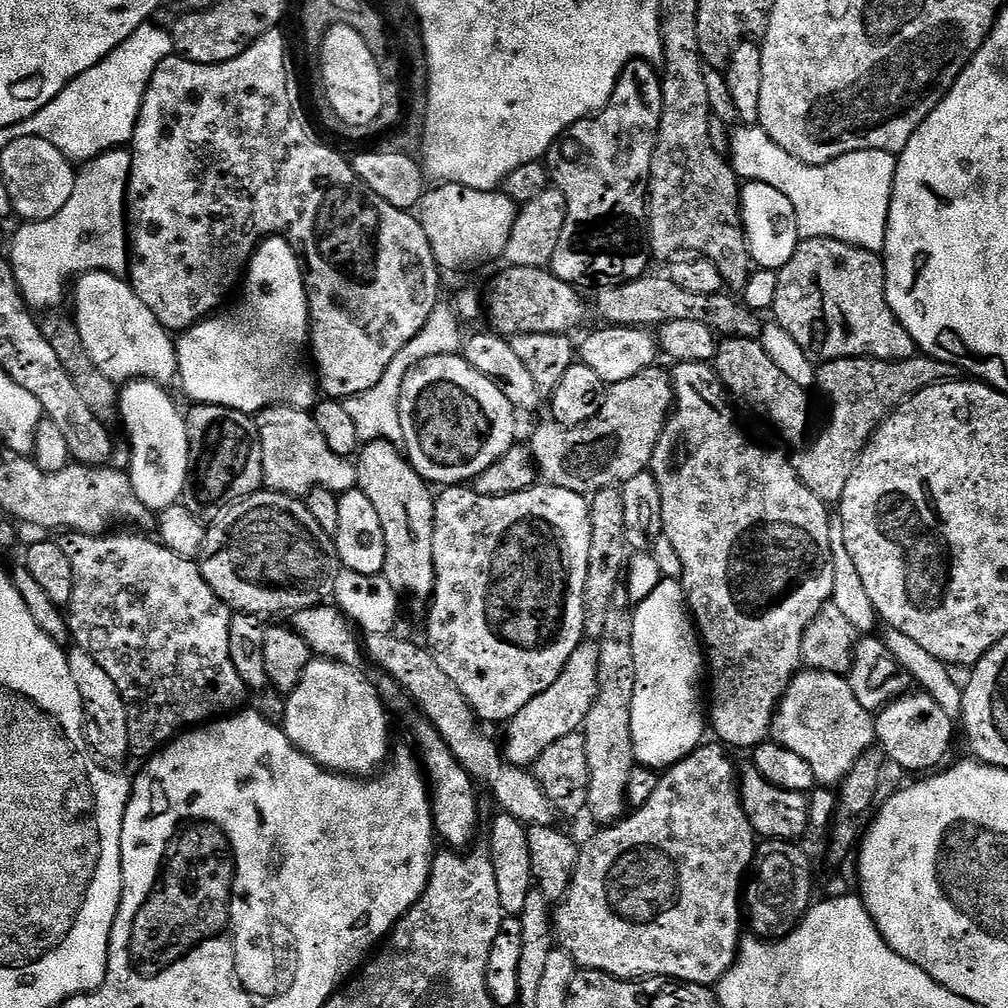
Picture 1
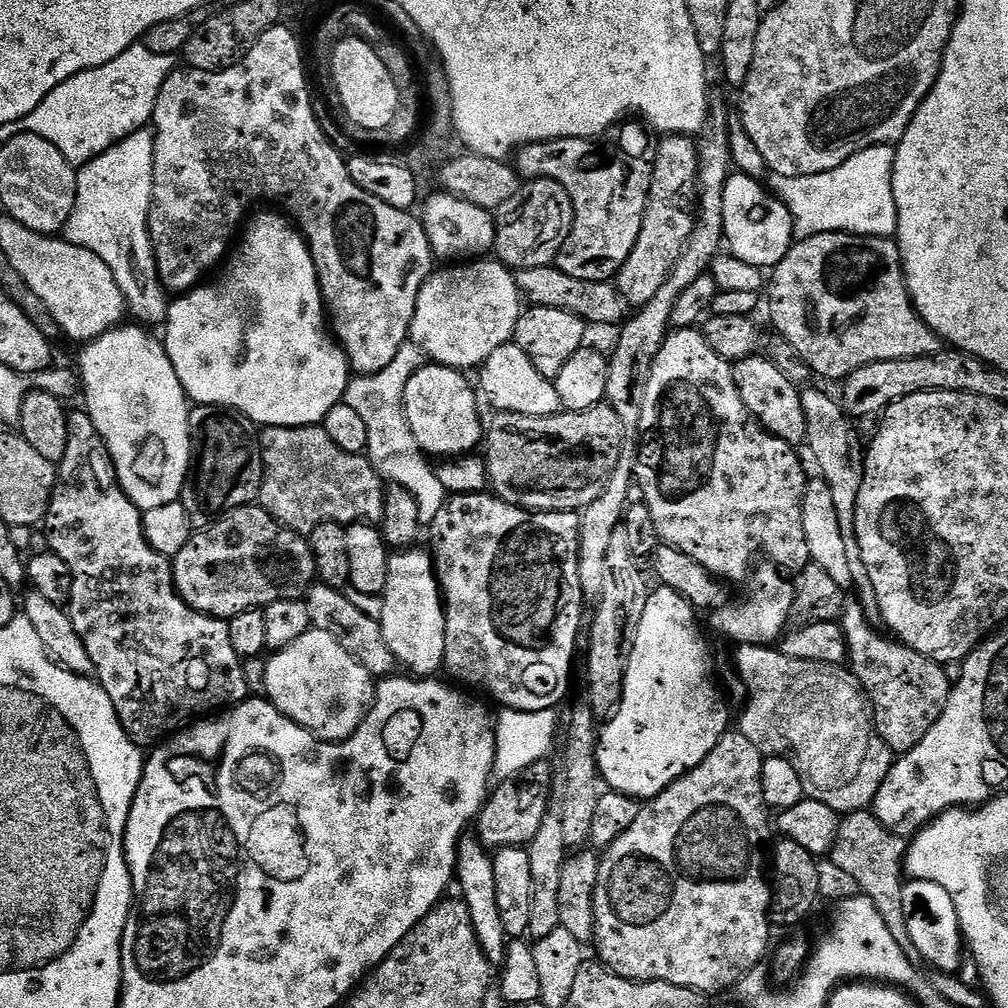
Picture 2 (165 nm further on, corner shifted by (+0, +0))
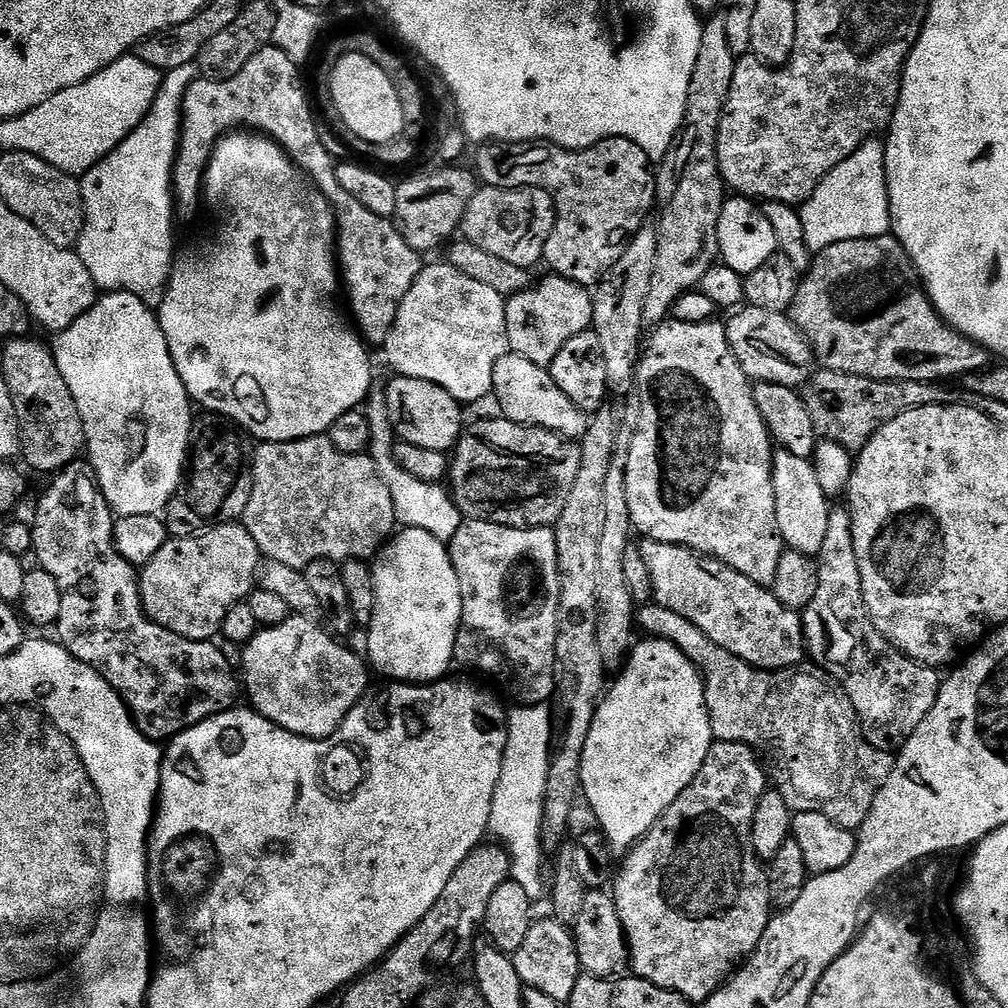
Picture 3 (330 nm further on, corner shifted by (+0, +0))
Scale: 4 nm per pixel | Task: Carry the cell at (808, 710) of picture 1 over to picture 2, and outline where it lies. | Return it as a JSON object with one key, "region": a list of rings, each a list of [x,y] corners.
{"region":[[[758,644],[737,647],[736,668],[748,691],[748,701],[740,716],[738,731],[760,751],[760,755],[780,756],[798,770],[804,795],[822,802],[838,814],[871,809],[882,782],[890,774],[894,753],[880,740],[872,722],[870,705],[851,671],[834,664],[819,664],[783,656],[778,650]]]}

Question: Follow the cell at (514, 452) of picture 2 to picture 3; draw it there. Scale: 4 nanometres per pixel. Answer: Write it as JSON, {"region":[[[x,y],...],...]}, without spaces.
{"region":[[[503,418],[477,420],[461,435],[459,445],[451,457],[451,497],[463,515],[473,520],[488,520],[492,524],[511,528],[546,528],[555,525],[578,478],[580,447],[579,443],[565,440],[558,433],[545,428],[515,424]]]}

